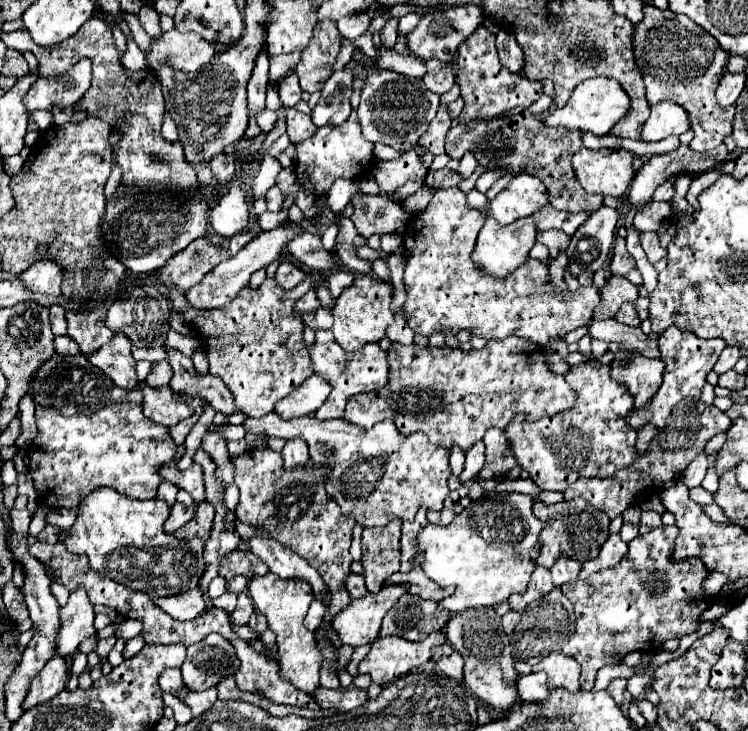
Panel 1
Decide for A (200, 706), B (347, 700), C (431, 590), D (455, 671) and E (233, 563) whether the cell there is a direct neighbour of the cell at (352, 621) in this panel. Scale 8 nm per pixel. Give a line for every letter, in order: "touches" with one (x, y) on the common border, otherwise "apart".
A: apart
B: apart
C: touches (399, 583)
D: apart
E: apart

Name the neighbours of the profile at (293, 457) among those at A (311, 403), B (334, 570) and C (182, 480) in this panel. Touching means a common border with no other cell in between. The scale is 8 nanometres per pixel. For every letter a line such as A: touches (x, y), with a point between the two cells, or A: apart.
A: apart
B: touches (286, 468)
C: apart

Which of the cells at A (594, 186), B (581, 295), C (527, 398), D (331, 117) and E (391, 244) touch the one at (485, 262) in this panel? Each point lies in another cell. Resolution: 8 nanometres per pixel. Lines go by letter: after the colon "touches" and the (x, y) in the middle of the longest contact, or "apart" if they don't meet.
A: apart
B: touches (476, 264)
C: apart
D: apart
E: apart

